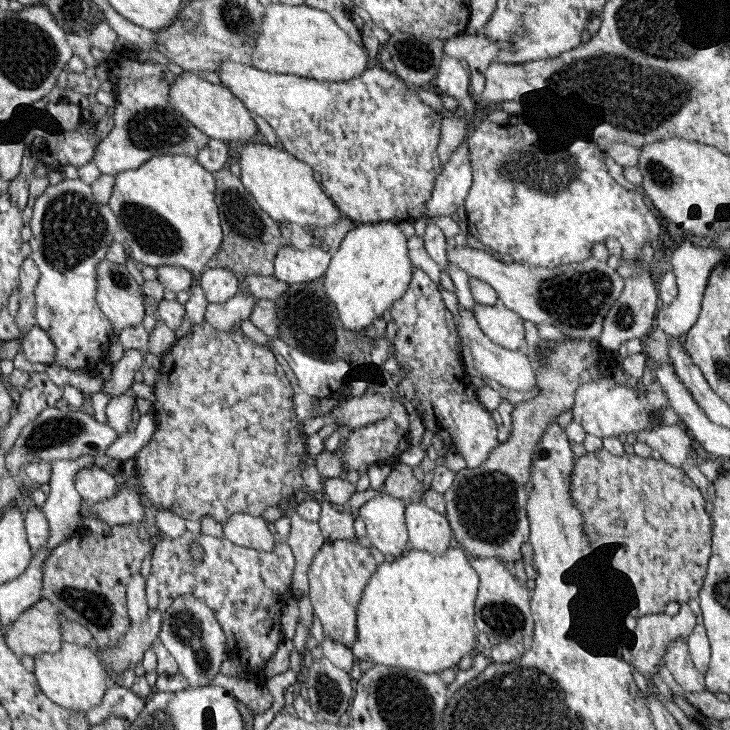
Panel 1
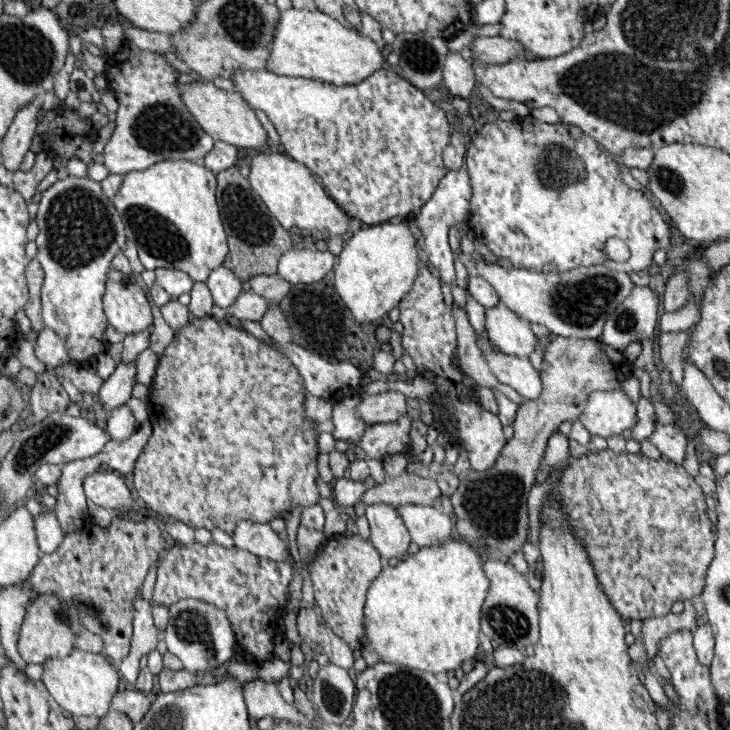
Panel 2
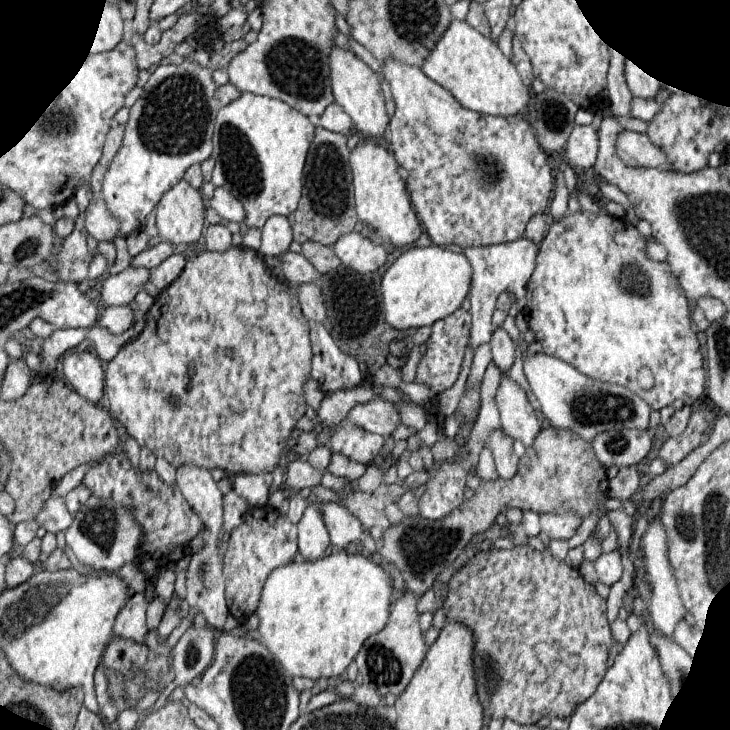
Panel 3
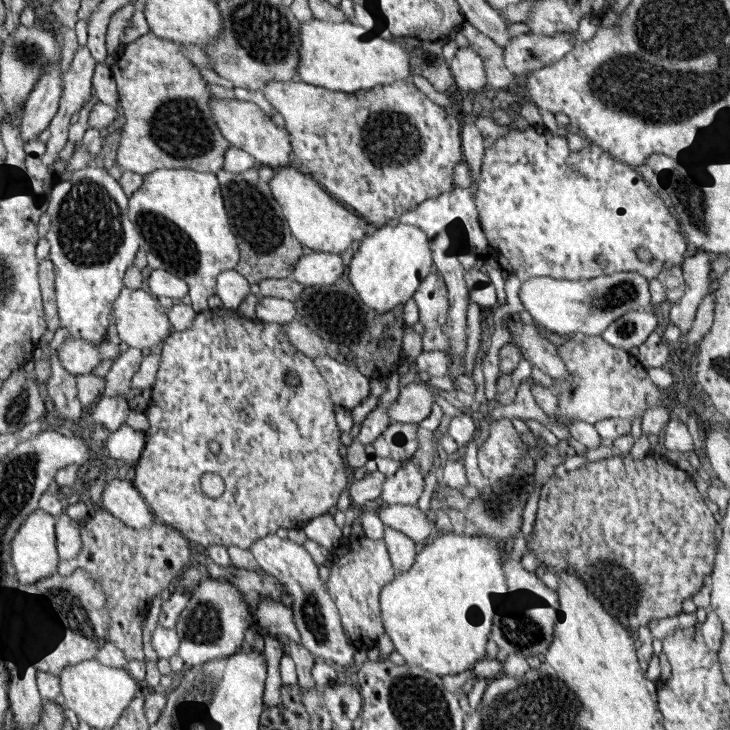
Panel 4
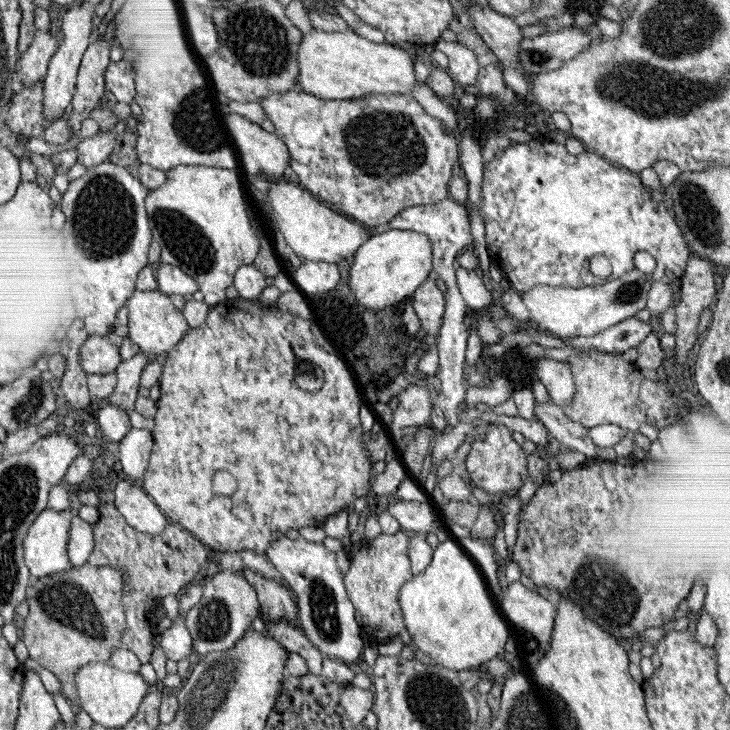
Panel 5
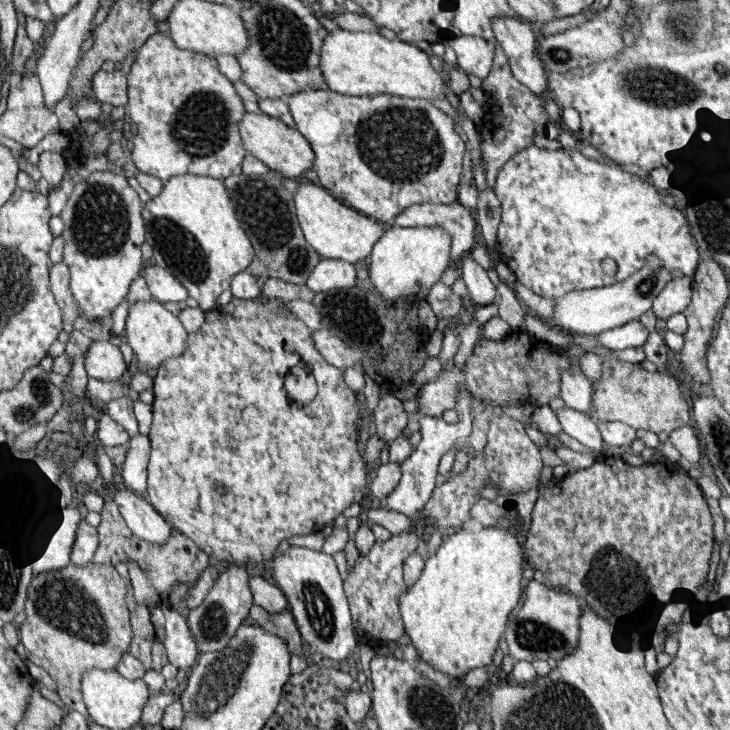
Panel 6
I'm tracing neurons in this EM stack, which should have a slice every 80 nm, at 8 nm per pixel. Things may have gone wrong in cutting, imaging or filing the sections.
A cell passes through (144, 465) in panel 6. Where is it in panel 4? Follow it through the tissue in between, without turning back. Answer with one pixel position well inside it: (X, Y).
(125, 446)

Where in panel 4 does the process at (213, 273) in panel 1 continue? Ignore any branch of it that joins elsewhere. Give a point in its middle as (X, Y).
(232, 288)

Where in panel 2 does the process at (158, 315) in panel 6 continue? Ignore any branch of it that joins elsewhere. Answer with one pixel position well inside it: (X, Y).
(126, 303)

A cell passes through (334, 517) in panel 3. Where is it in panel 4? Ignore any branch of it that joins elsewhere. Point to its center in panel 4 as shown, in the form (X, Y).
(411, 520)

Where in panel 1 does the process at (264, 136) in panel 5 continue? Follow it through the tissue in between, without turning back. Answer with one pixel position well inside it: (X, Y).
(210, 108)

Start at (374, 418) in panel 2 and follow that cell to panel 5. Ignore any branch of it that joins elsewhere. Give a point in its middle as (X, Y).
(415, 405)

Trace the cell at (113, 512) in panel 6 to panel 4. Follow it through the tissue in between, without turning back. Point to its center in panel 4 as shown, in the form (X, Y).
(131, 567)

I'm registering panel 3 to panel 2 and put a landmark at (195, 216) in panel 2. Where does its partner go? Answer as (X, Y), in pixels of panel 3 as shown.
(278, 156)

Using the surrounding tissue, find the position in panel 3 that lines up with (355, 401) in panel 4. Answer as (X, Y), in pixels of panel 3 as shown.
(340, 393)

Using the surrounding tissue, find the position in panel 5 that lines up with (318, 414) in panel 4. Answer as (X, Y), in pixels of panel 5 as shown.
(331, 408)

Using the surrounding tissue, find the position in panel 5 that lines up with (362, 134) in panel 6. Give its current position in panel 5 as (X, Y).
(352, 139)

